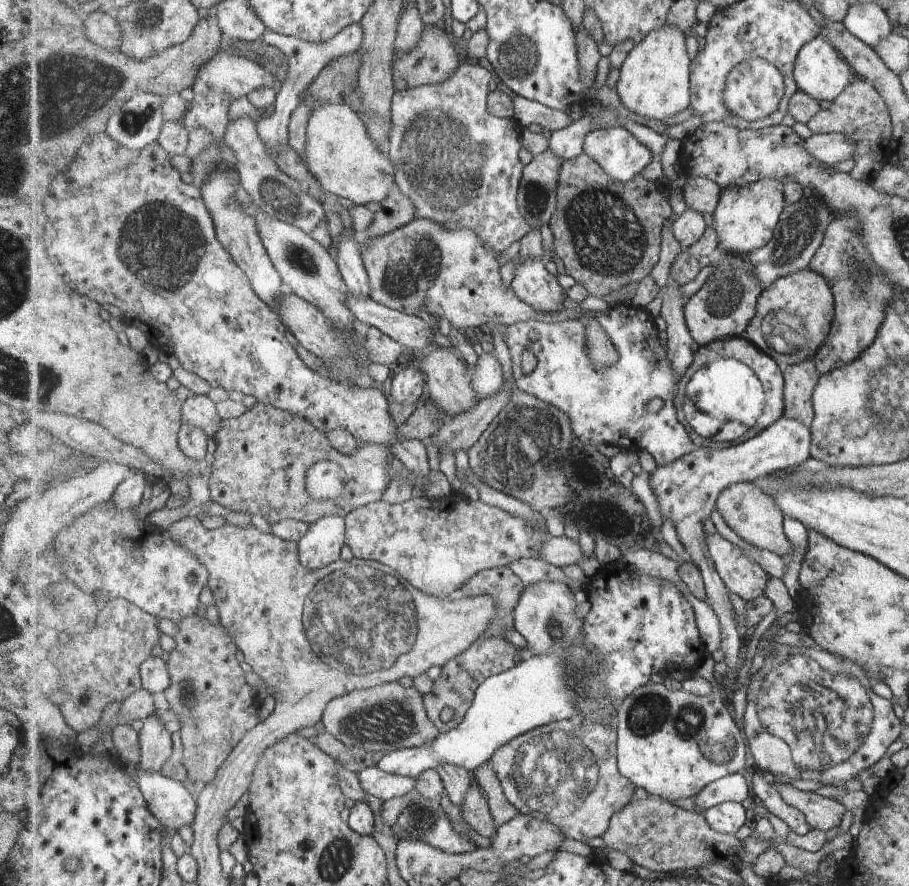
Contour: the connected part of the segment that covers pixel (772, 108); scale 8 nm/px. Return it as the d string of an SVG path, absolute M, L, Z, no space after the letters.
M755 57L737 64L728 74L724 88L726 107L737 118L747 122L767 118L780 110L786 91L784 74L763 57Z

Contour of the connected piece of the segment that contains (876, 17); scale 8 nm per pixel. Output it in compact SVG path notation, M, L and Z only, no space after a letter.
M859 3L851 6L843 21L857 38L872 47L889 36L891 28L885 12L875 3Z

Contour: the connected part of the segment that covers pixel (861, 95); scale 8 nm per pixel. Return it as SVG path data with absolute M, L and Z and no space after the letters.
M861 77L852 83L834 100L831 107L816 114L807 124L813 133L830 133L839 131L851 135L856 140L858 150L855 156L855 166L850 174L859 181L872 183L876 174L882 168L883 160L877 159L877 166L873 166L873 158L881 156L881 148L890 142L891 126L887 118L885 104L881 95L873 88L873 83Z

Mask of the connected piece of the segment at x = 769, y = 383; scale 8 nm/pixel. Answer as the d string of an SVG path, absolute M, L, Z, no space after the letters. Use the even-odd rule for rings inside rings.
M746 336L735 337L735 338L727 338L725 340L715 341L711 344L707 344L707 346L703 346L697 348L694 353L694 362L687 368L685 374L683 374L683 378L679 380L677 383L677 394L673 400L675 400L675 408L677 408L677 418L679 418L679 422L685 426L685 430L687 430L687 434L689 434L689 438L693 440L693 444L698 448L715 448L715 450L719 450L719 448L729 448L729 446L735 446L735 444L741 444L741 442L746 442L755 436L761 434L772 426L776 424L782 417L784 417L784 368L782 368L777 360L774 360L768 353L762 352L756 345L754 345ZM719 358L733 358L747 364L756 374L759 376L761 382L763 382L765 397L767 398L767 404L765 404L765 410L763 410L763 414L761 414L761 418L759 421L745 436L741 436L735 440L735 442L714 442L709 438L702 438L699 434L696 434L692 428L689 426L688 422L685 420L683 405L685 404L685 396L686 396L686 386L688 382L691 381L691 378L699 371L703 366L708 366L713 362L716 362Z

